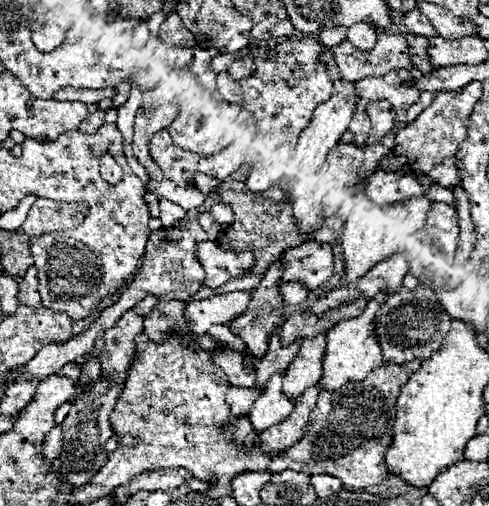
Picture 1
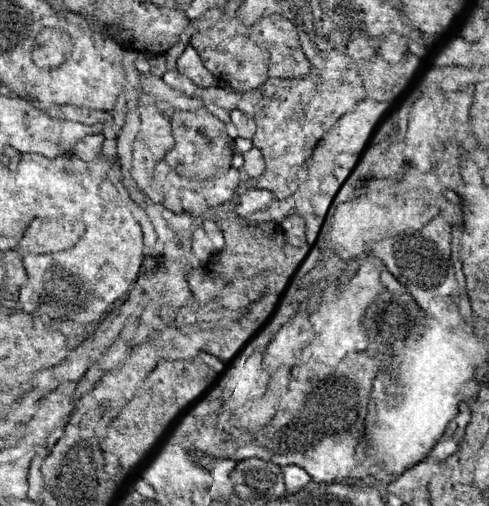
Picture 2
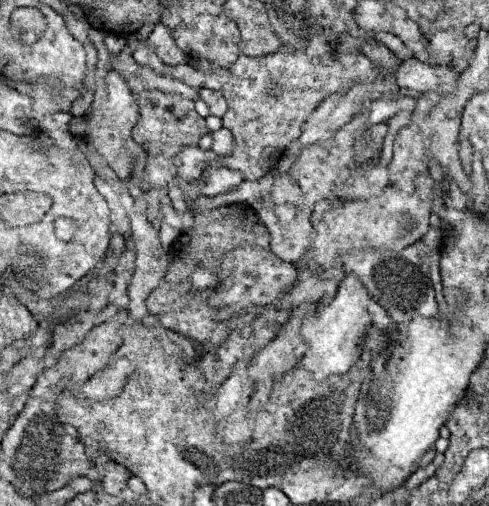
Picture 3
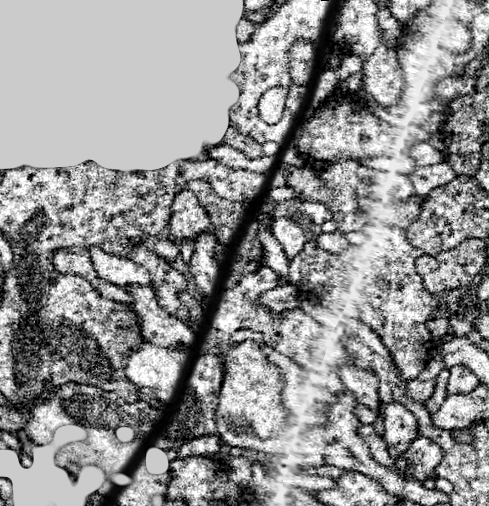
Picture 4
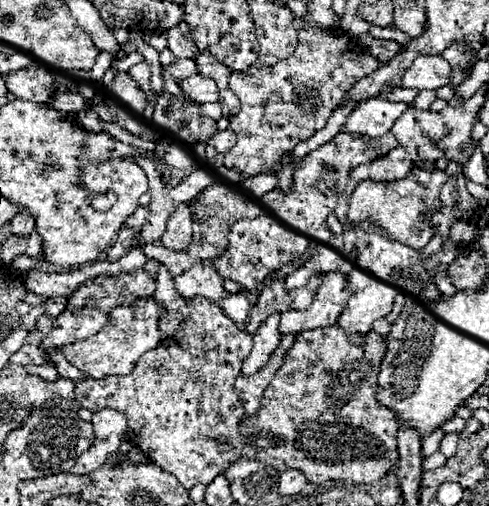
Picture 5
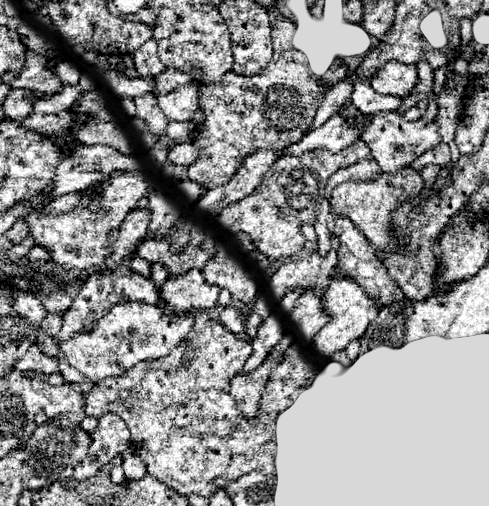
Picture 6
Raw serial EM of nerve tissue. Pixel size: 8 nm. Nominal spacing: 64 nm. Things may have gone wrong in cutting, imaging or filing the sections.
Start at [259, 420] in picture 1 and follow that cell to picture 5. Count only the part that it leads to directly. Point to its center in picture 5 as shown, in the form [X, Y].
[268, 337]

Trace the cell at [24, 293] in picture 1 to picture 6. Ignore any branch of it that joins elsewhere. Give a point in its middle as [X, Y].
[21, 231]

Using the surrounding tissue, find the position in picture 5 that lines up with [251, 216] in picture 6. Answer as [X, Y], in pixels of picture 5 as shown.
[280, 201]

